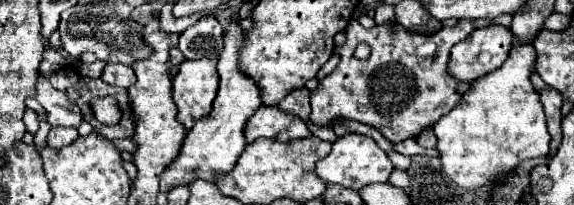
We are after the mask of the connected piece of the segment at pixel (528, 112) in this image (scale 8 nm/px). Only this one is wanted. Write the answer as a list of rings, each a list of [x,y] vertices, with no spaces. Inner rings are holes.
[[[530,43],[514,45],[504,65],[472,81],[460,103],[434,125],[442,167],[456,185],[476,189],[500,181],[524,159],[548,155],[550,135],[540,95],[530,81],[532,73],[536,73],[536,49]]]

